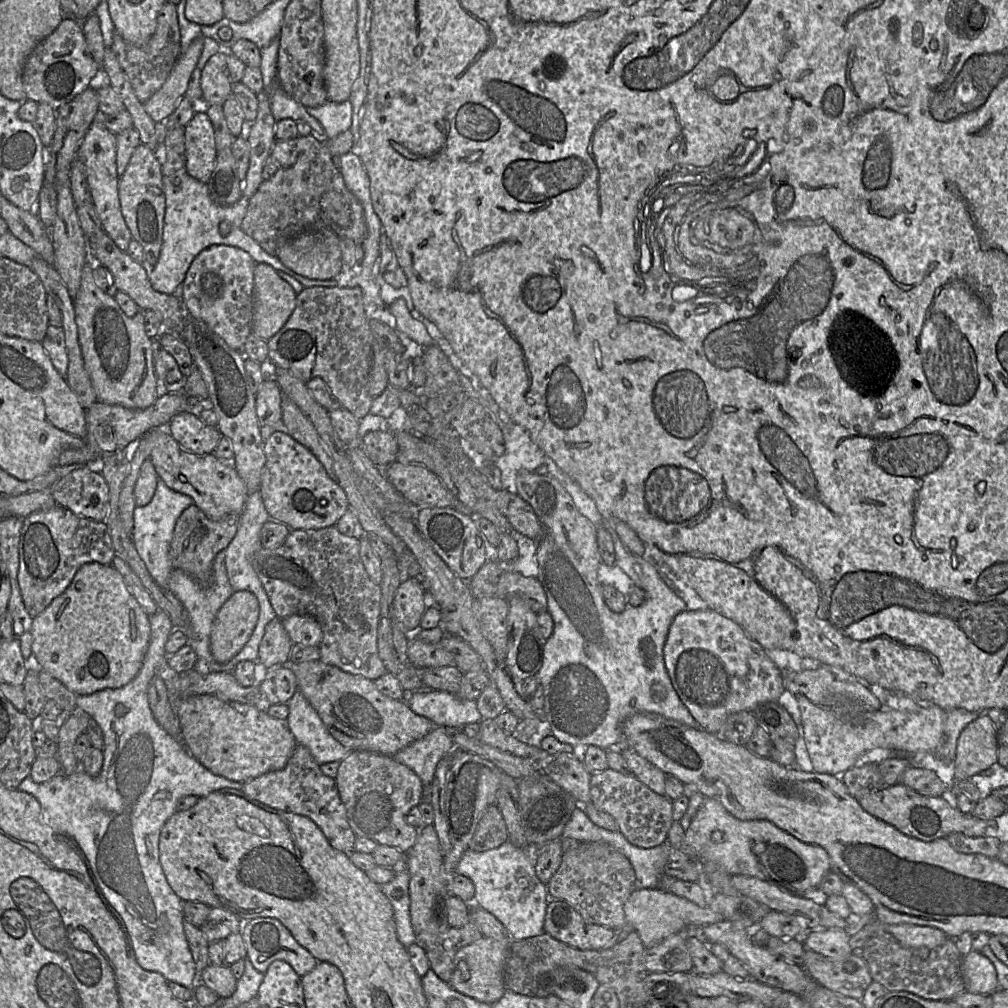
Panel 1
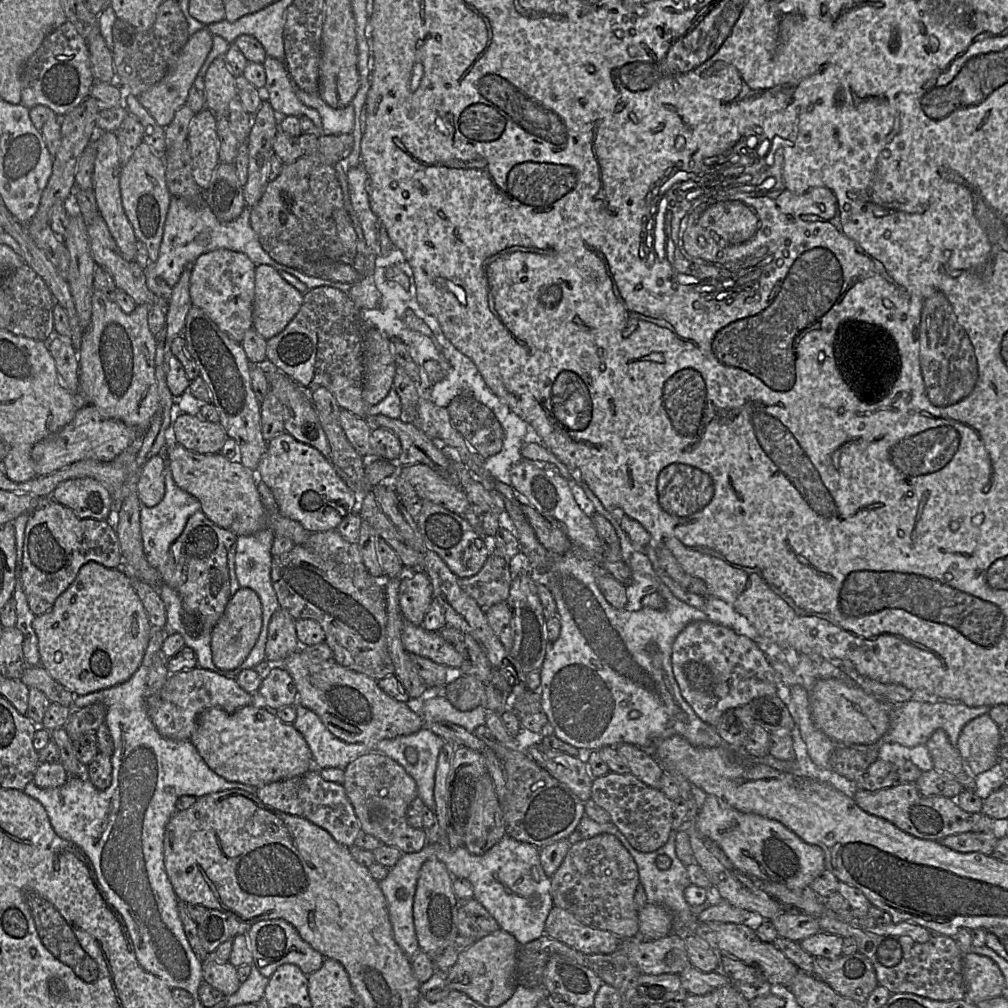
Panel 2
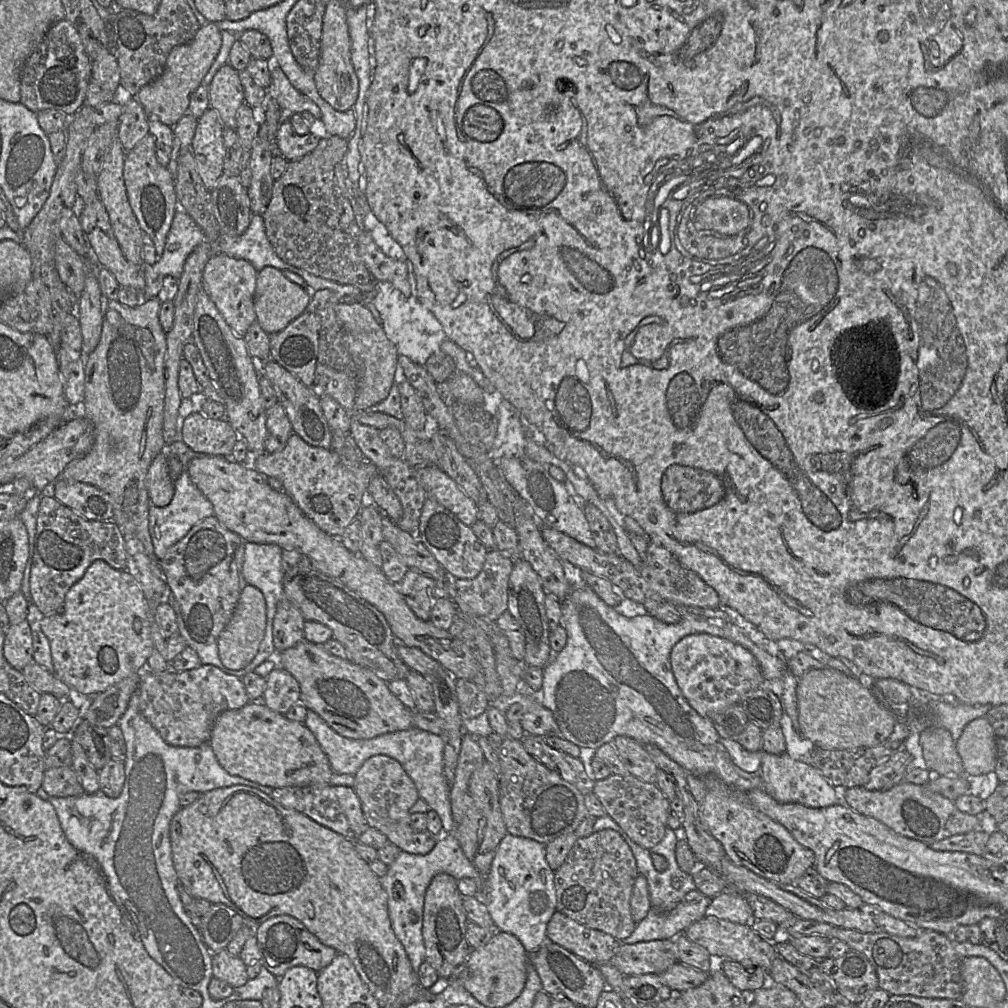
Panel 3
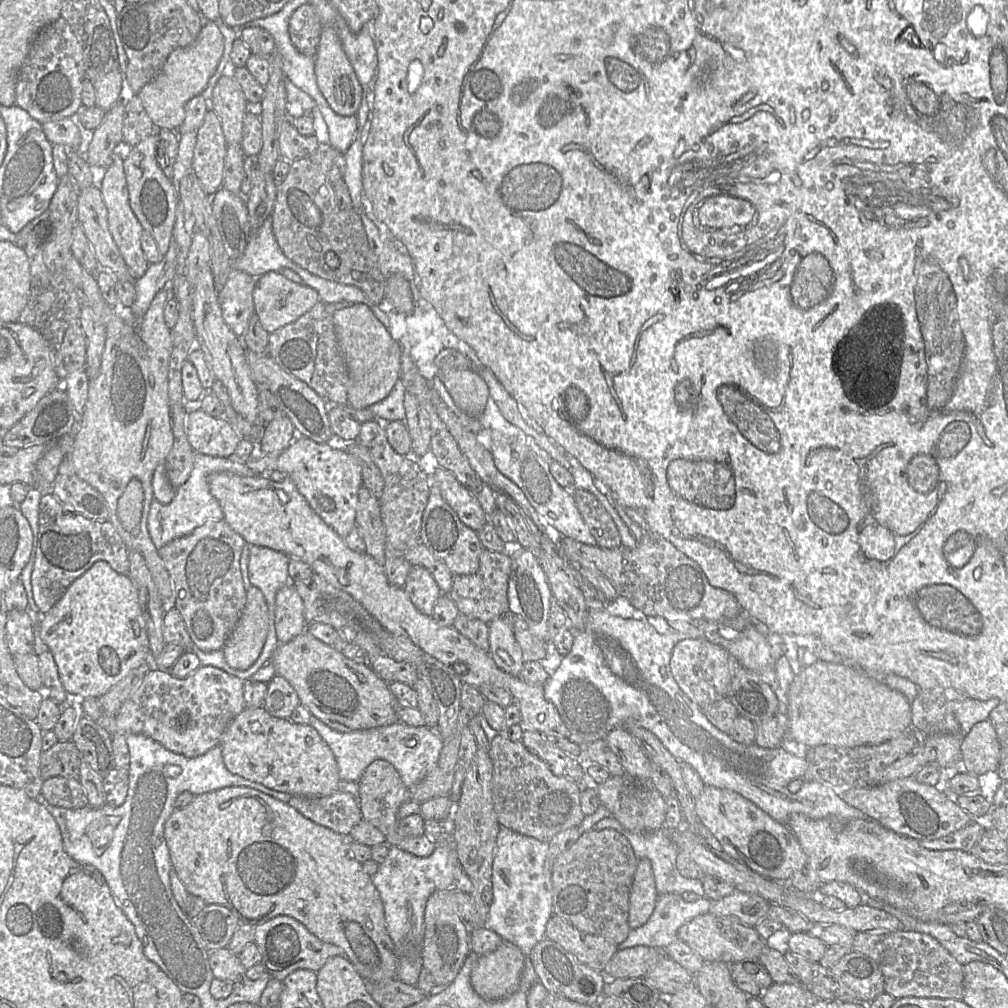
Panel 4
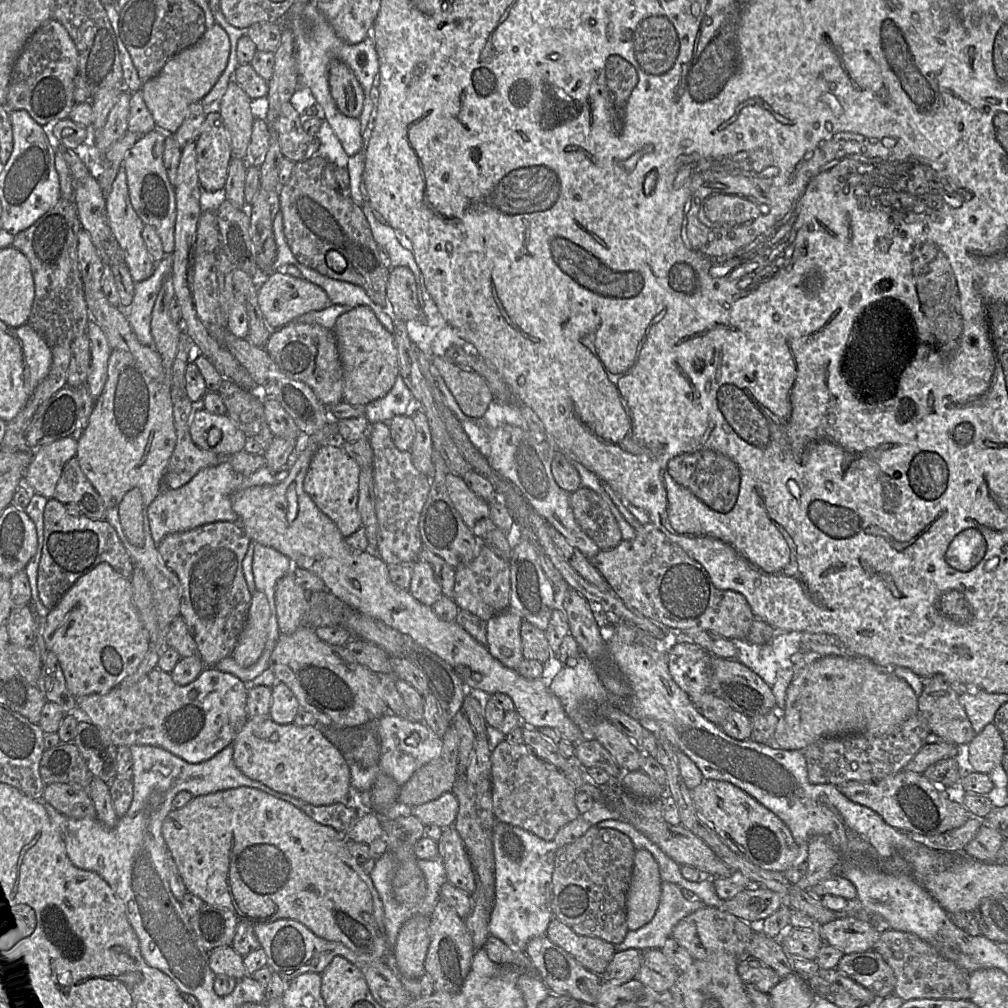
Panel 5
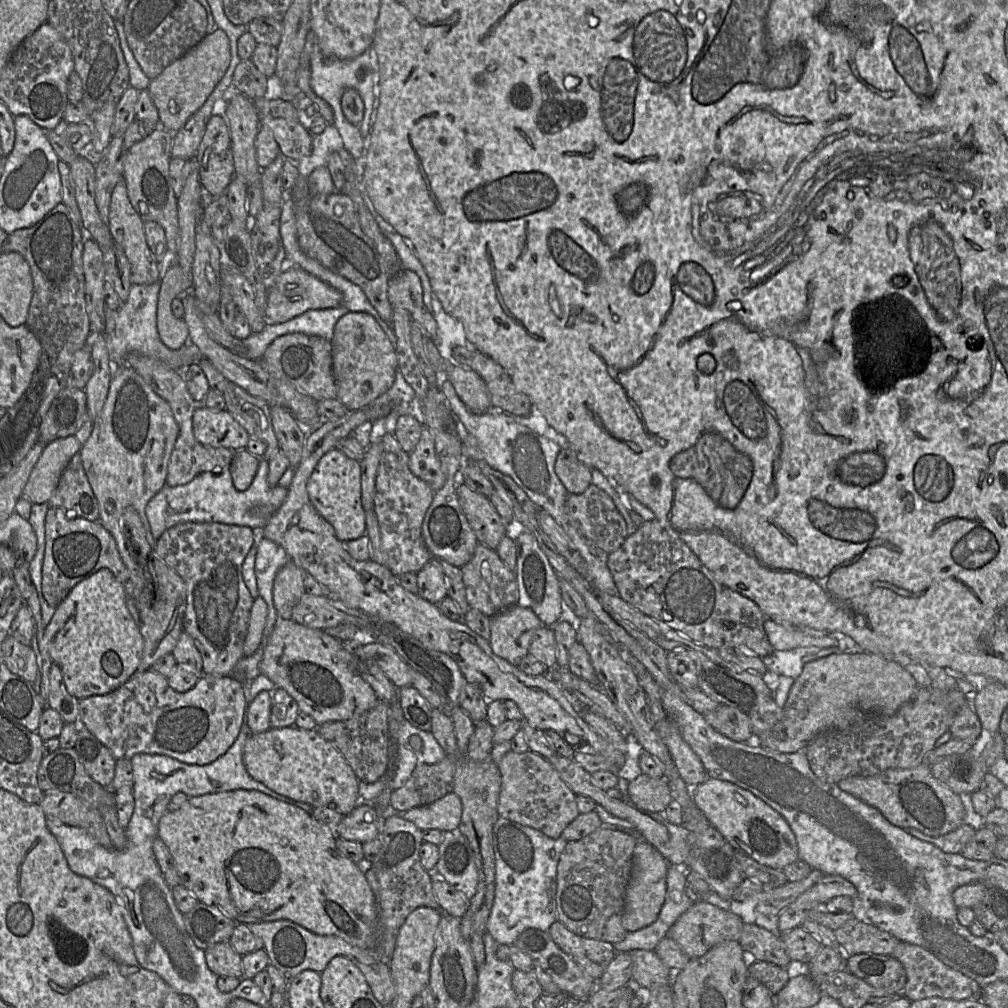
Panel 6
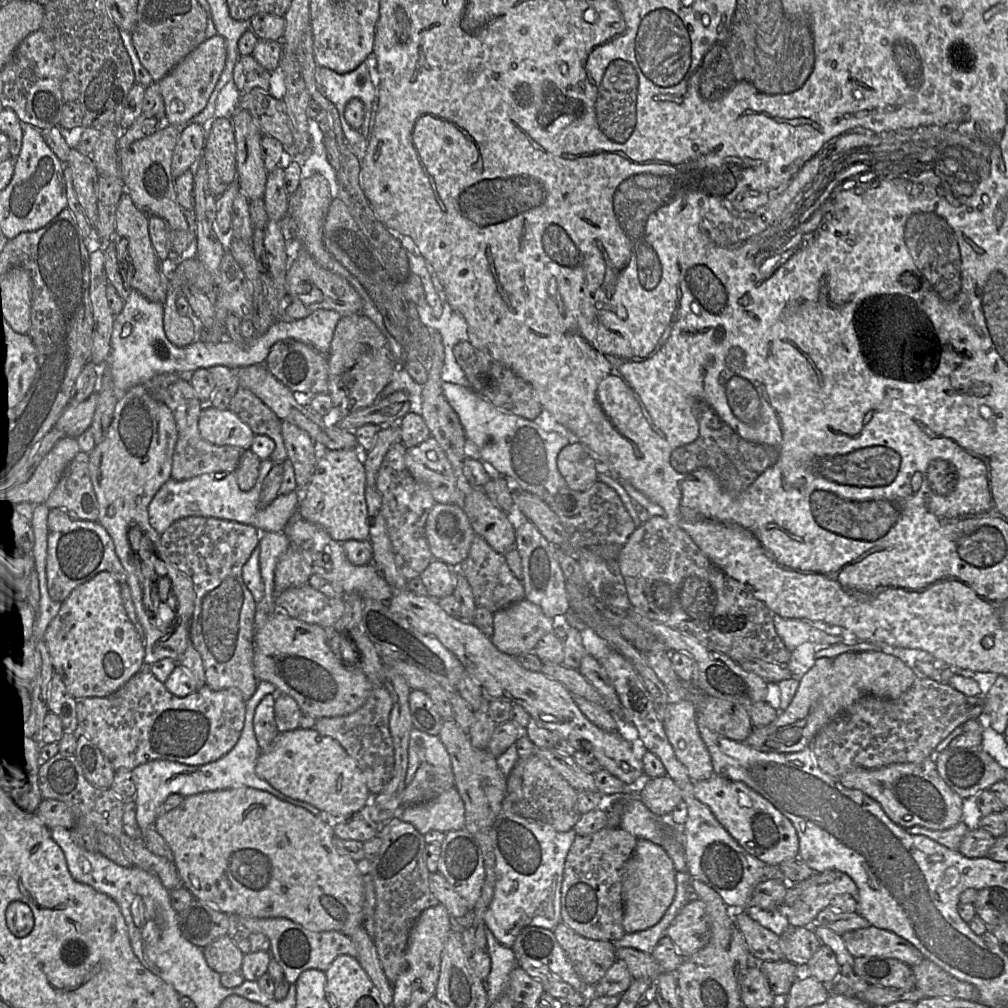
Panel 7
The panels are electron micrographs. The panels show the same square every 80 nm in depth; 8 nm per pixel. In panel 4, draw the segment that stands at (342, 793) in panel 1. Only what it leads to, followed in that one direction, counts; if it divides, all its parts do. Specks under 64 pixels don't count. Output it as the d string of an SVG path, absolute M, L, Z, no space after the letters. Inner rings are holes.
M386 760L373 761L357 782L359 786L359 806L362 819L378 828L386 838L386 844L395 846L418 857L430 856L436 842L426 834L418 837L404 837L397 832L397 812L409 800L409 789L404 785L398 771Z

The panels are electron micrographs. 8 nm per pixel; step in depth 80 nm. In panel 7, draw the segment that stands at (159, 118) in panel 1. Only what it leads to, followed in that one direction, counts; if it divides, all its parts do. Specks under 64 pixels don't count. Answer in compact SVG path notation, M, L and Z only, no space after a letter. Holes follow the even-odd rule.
M216 34L205 39L158 82L165 105L164 124L185 126L204 109L225 68L226 58L225 39Z

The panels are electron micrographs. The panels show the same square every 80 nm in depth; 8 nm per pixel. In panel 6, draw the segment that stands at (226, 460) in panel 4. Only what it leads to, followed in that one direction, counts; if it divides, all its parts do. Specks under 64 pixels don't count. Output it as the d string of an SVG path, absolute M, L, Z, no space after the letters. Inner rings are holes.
M261 458L256 476L250 487L239 491L233 484L230 467L220 473L200 473L184 485L165 485L146 506L153 537L158 540L168 528L183 522L219 522L248 526L253 531L262 531L269 518L280 508L288 490L279 484L272 487L267 482L269 462Z

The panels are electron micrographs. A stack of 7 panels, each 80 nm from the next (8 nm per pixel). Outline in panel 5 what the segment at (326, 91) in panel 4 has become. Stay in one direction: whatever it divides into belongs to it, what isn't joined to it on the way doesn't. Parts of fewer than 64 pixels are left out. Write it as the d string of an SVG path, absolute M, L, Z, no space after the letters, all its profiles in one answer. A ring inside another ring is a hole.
M332 59L328 81L339 111L349 118L359 119L364 105L364 92L349 66L341 59Z

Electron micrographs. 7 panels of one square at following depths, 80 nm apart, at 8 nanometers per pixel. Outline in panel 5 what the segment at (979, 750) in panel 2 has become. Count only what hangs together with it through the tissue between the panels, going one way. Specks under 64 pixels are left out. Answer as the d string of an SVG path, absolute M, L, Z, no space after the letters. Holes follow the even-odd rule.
M993 723L986 725L972 741L955 756L964 772L990 773L1002 763L1004 741Z

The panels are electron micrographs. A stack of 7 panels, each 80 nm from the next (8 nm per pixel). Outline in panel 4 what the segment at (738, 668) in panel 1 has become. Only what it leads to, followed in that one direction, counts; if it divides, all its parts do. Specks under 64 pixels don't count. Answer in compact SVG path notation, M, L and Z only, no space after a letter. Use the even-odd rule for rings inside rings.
M704 638L685 639L672 651L670 670L683 693L699 708L727 698L732 680L740 666L738 660L722 646Z

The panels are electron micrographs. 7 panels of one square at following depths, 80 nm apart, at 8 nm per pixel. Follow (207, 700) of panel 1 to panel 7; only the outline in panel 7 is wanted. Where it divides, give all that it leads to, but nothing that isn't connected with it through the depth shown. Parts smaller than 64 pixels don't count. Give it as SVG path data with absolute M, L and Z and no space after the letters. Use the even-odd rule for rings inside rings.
M314 728L279 733L272 745L260 753L255 771L284 795L319 809L326 819L347 817L371 801L371 793L356 762L338 741L320 735Z

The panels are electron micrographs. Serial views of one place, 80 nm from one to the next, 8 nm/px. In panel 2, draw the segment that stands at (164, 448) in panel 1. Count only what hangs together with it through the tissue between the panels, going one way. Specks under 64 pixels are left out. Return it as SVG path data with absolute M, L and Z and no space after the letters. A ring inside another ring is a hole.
M175 442L167 448L167 460L176 485L196 497L201 503L201 511L216 525L233 532L237 536L251 535L262 529L270 529L275 536L284 536L294 544L304 543L310 535L299 522L278 512L268 513L263 506L256 486L256 471L253 471L240 461L231 461L220 453L200 454L184 448Z

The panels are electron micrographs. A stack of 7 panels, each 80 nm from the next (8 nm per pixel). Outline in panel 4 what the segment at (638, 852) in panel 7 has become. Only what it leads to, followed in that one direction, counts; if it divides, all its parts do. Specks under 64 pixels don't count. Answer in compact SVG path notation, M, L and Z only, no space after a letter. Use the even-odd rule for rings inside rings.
M648 859L638 861L630 890L629 919L630 929L644 925L650 918L658 898L655 878Z

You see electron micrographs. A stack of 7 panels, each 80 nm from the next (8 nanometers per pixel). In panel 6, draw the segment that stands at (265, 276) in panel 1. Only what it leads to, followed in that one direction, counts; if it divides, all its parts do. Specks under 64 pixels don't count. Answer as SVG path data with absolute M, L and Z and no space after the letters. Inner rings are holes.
M300 267L283 271L274 286L267 293L265 319L267 323L278 324L289 321L306 311L336 308L342 305L342 294L329 284L311 275Z

